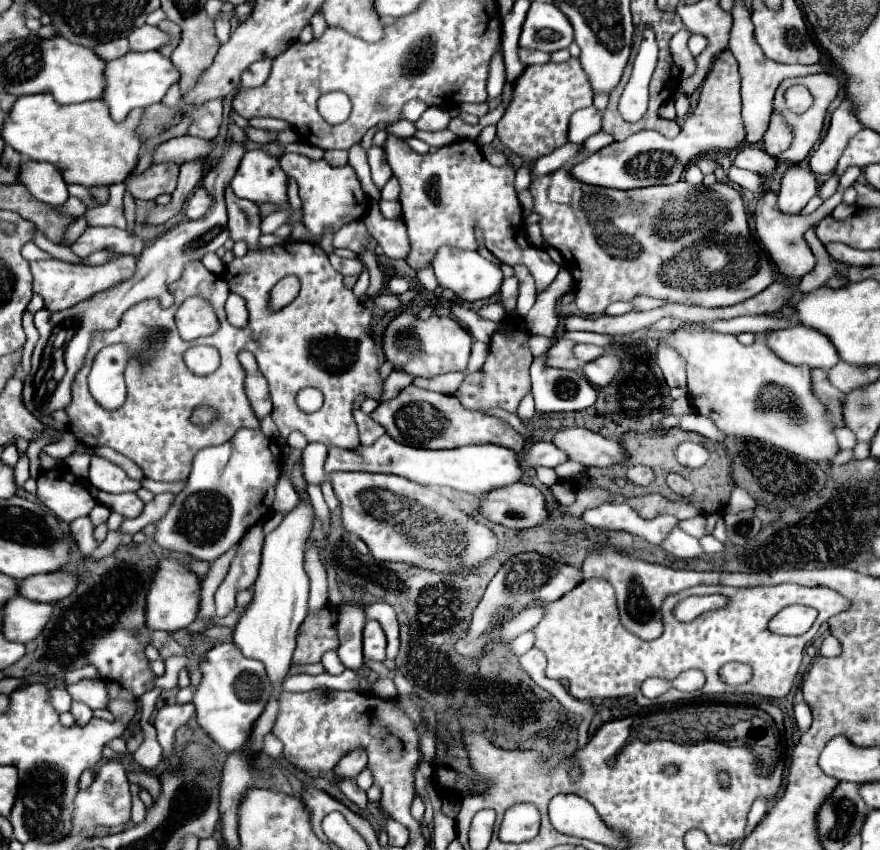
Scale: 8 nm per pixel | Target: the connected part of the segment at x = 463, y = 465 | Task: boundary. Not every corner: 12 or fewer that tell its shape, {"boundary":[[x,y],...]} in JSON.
{"boundary":[[383,434],[329,448],[325,472],[397,474],[467,494],[519,482],[495,444],[429,450]]}

